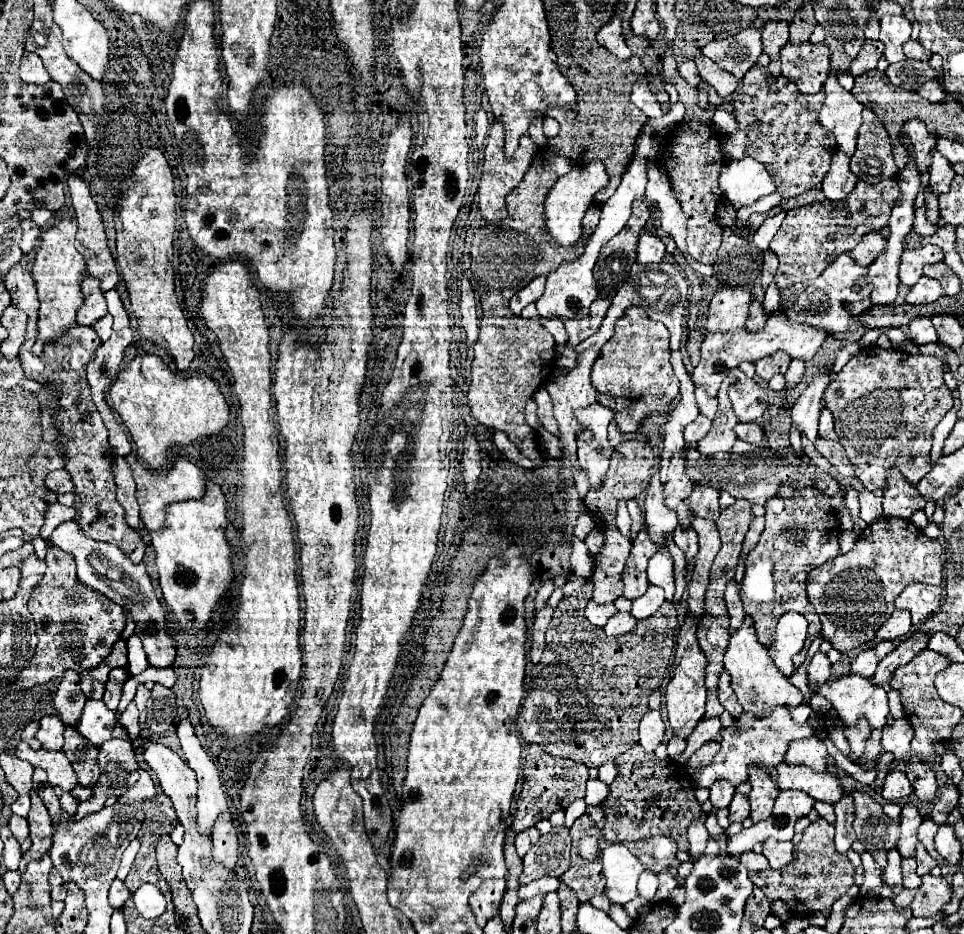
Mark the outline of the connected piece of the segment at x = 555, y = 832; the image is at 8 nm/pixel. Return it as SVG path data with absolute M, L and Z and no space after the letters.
M565 826L553 828L549 834L541 836L529 854L523 858L523 872L519 876L521 884L529 884L543 876L561 876L569 868L571 836Z

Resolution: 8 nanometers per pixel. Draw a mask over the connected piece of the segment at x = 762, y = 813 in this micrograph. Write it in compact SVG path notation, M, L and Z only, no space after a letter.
M751 768L749 784L751 784L751 794L749 794L751 816L749 818L753 822L767 820L771 814L771 808L773 808L773 800L777 798L777 788L771 782L769 772L763 768Z

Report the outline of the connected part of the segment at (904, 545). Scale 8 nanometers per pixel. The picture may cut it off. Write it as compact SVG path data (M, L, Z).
M881 518L861 532L853 550L809 572L807 598L821 618L823 636L835 650L845 652L875 638L877 628L893 614L893 602L907 584L941 584L941 570L939 540L927 538L909 520Z

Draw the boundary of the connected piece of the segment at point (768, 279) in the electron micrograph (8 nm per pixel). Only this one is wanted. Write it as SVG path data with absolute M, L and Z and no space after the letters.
M767 250L765 252L765 264L763 264L763 276L761 276L761 284L763 284L763 288L767 288L771 282L773 282L773 276L775 276L775 272L777 272L777 266L779 266L779 258L771 252L771 250Z

